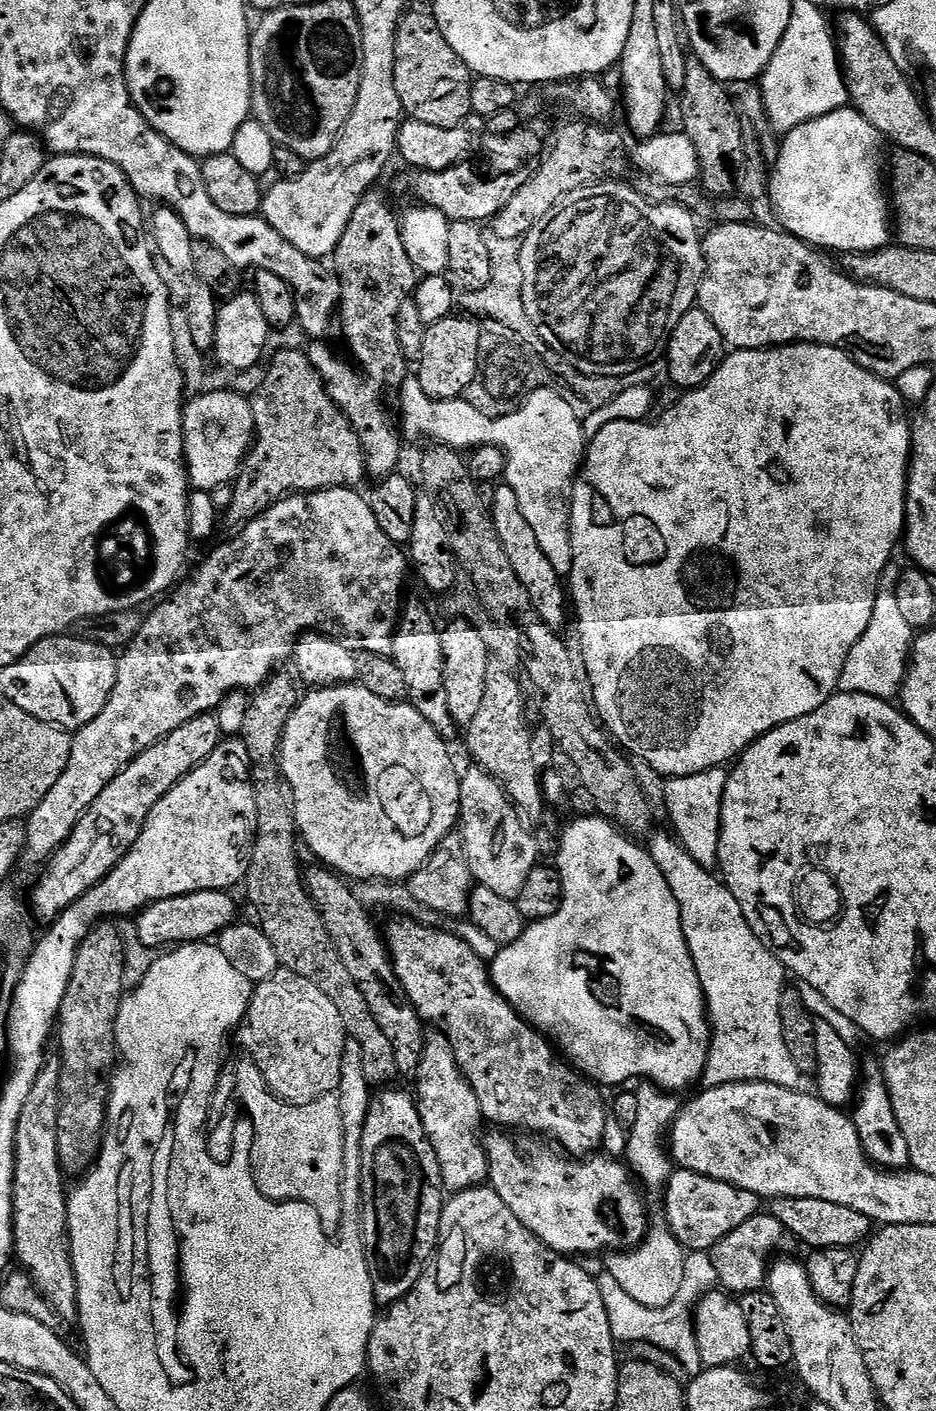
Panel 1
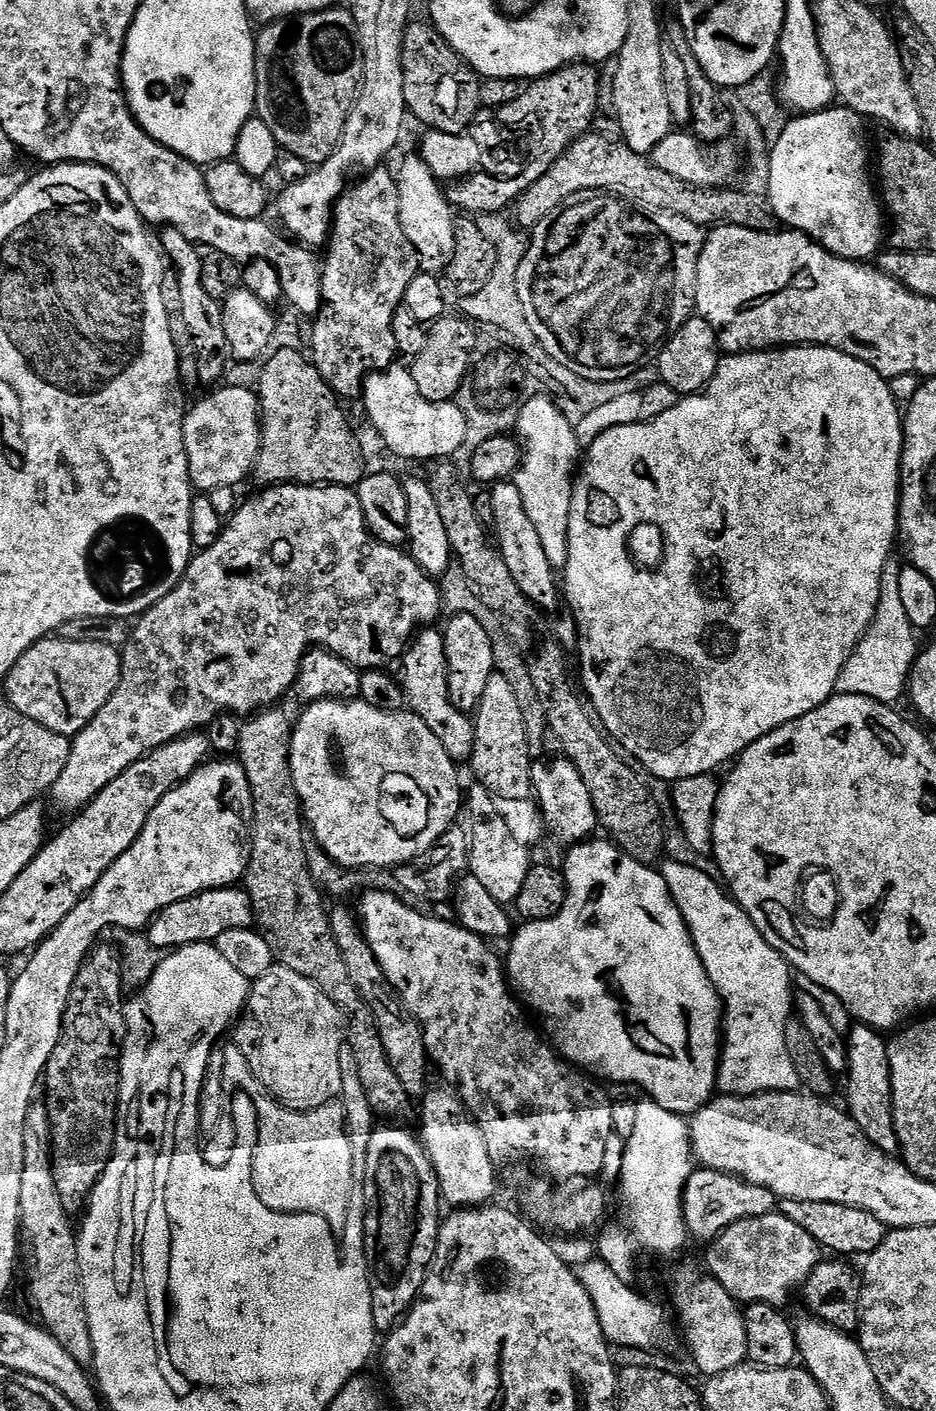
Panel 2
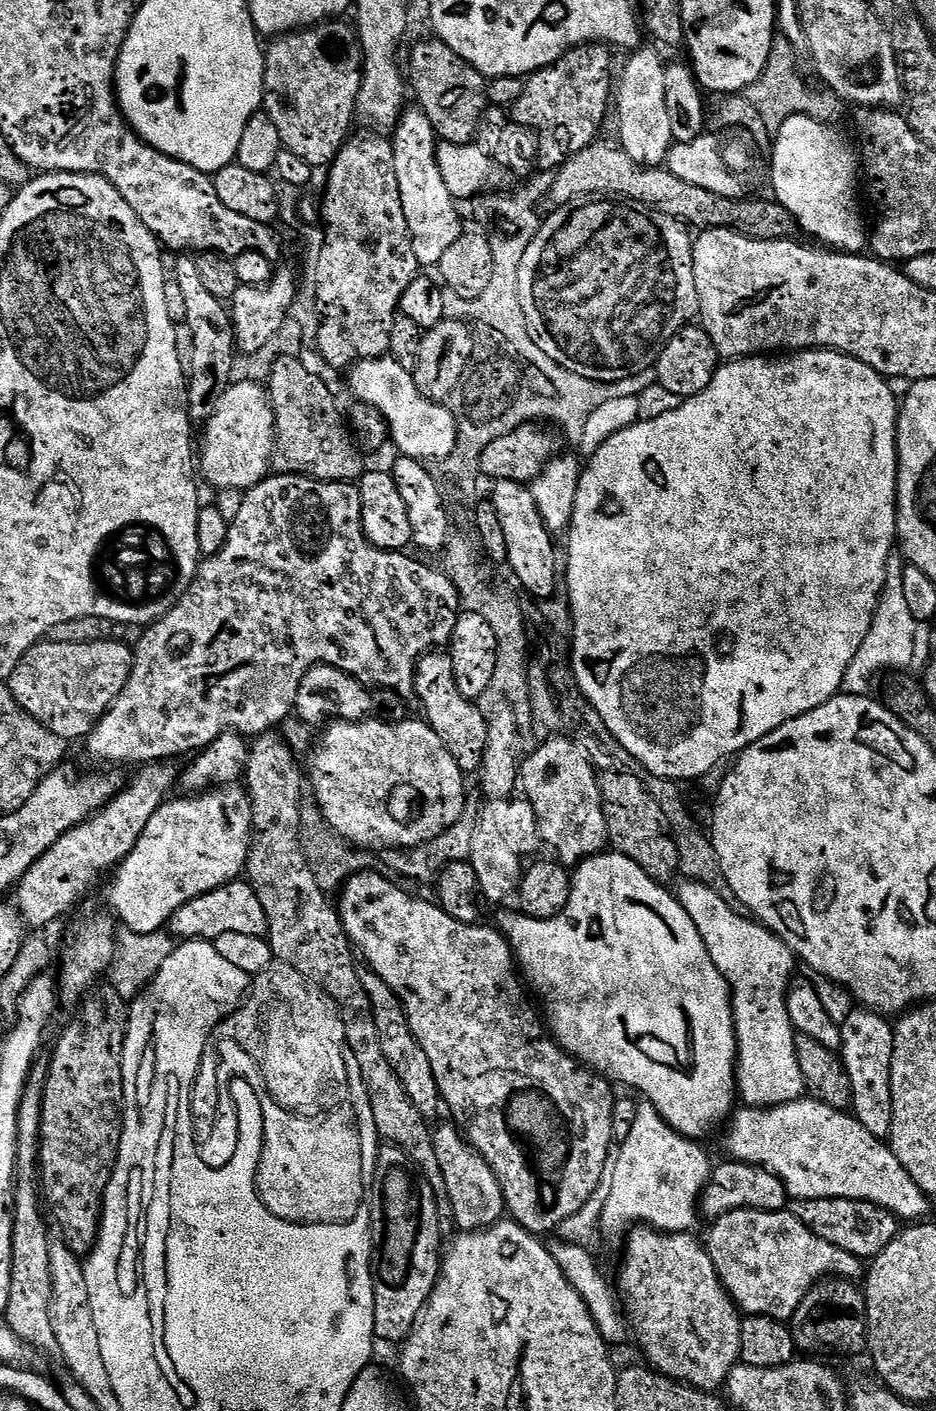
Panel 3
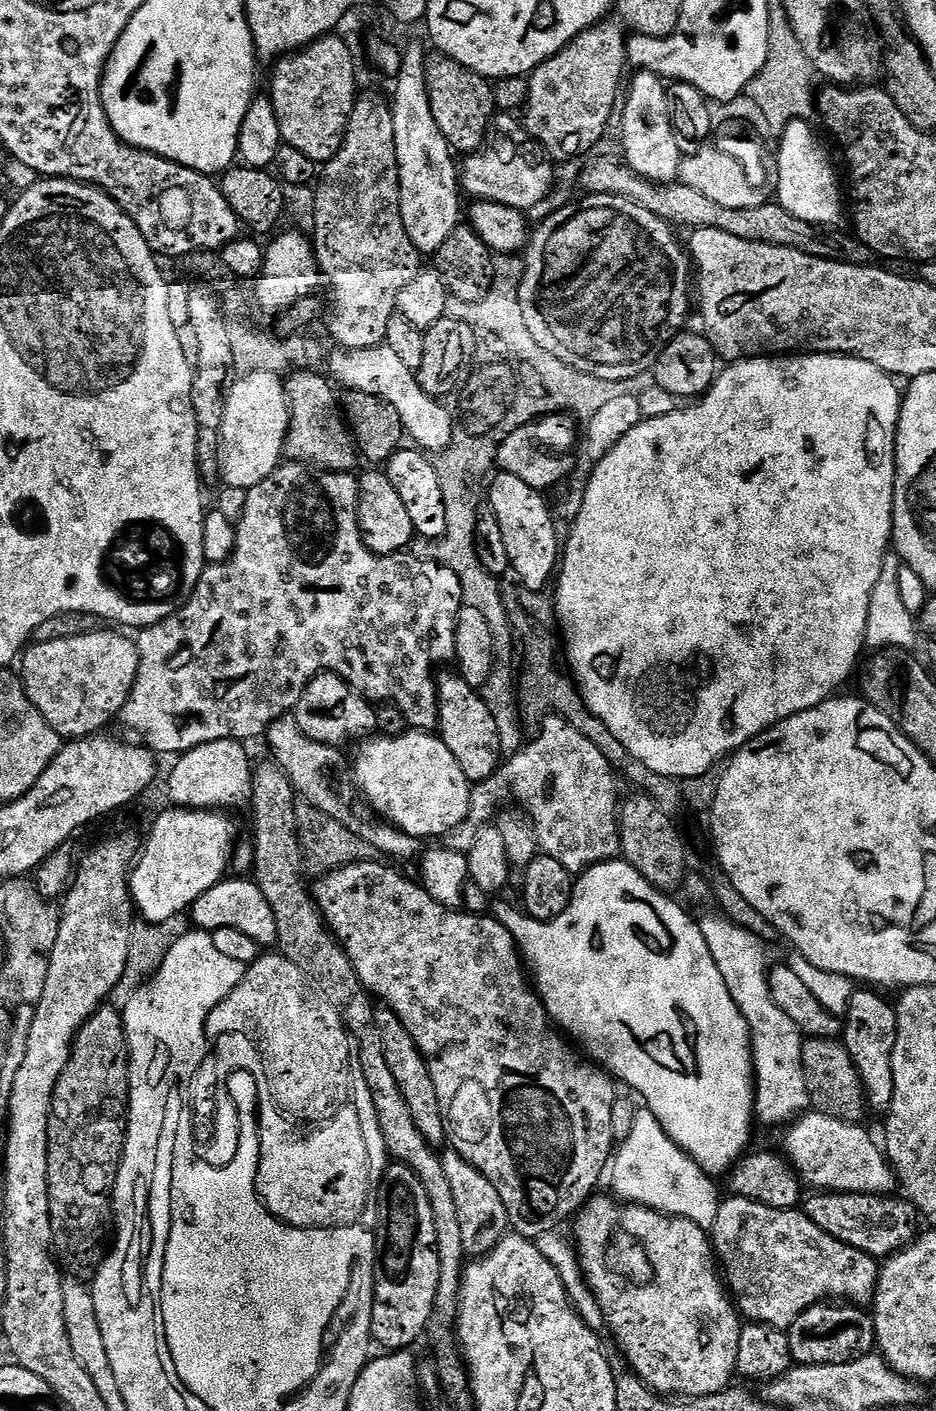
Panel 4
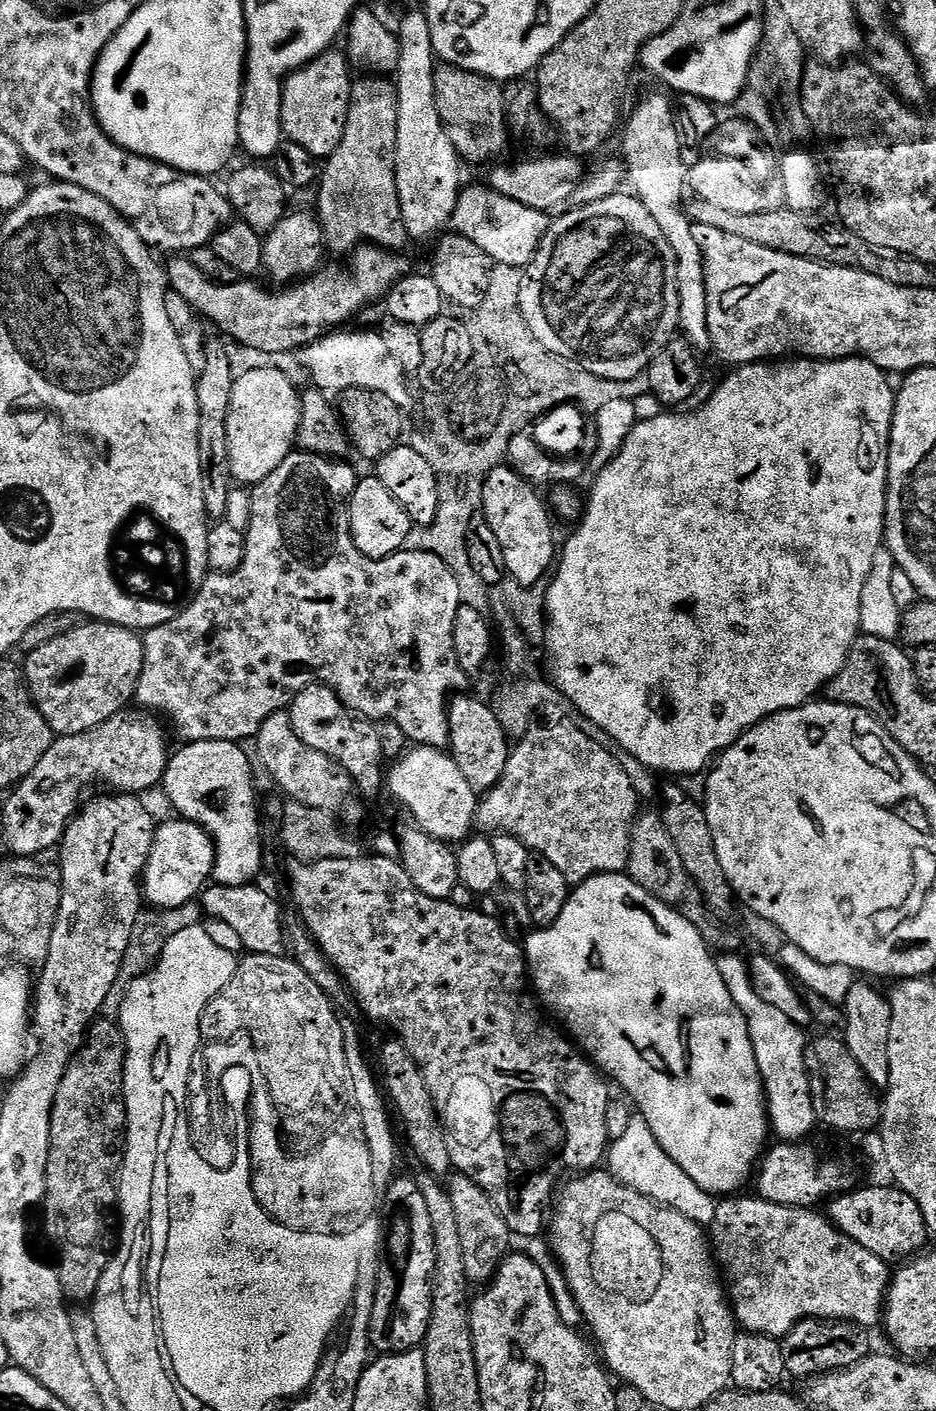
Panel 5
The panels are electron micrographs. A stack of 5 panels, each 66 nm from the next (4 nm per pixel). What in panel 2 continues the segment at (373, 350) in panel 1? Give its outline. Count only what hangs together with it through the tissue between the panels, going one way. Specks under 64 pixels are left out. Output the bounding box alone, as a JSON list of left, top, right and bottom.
[310,166,422,398]

